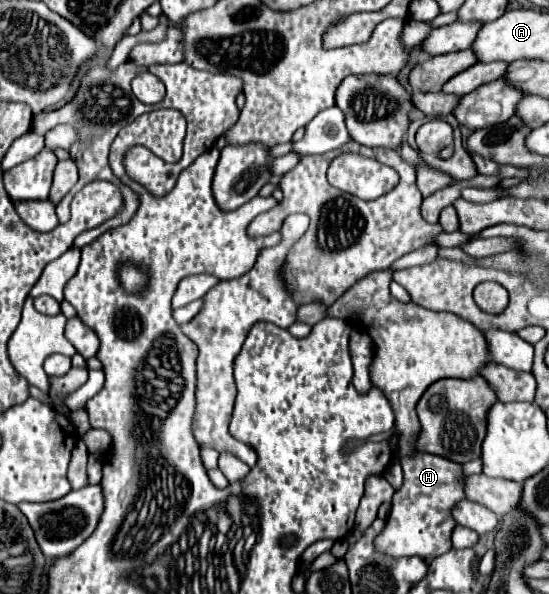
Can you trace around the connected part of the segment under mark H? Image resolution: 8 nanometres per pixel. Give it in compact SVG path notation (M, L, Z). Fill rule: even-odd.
M423 452L415 456L403 456L401 466L405 480L393 496L385 530L375 540L375 548L389 556L419 556L433 560L453 548L451 534L457 522L453 520L451 510L457 506L457 502L465 500L463 466Z

